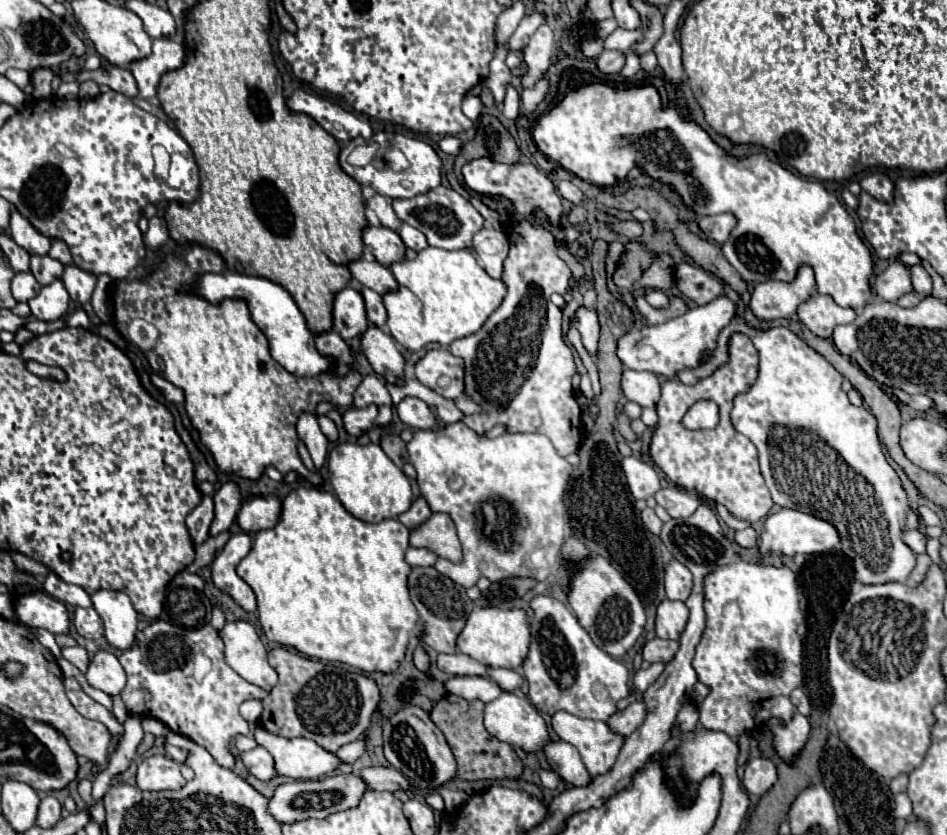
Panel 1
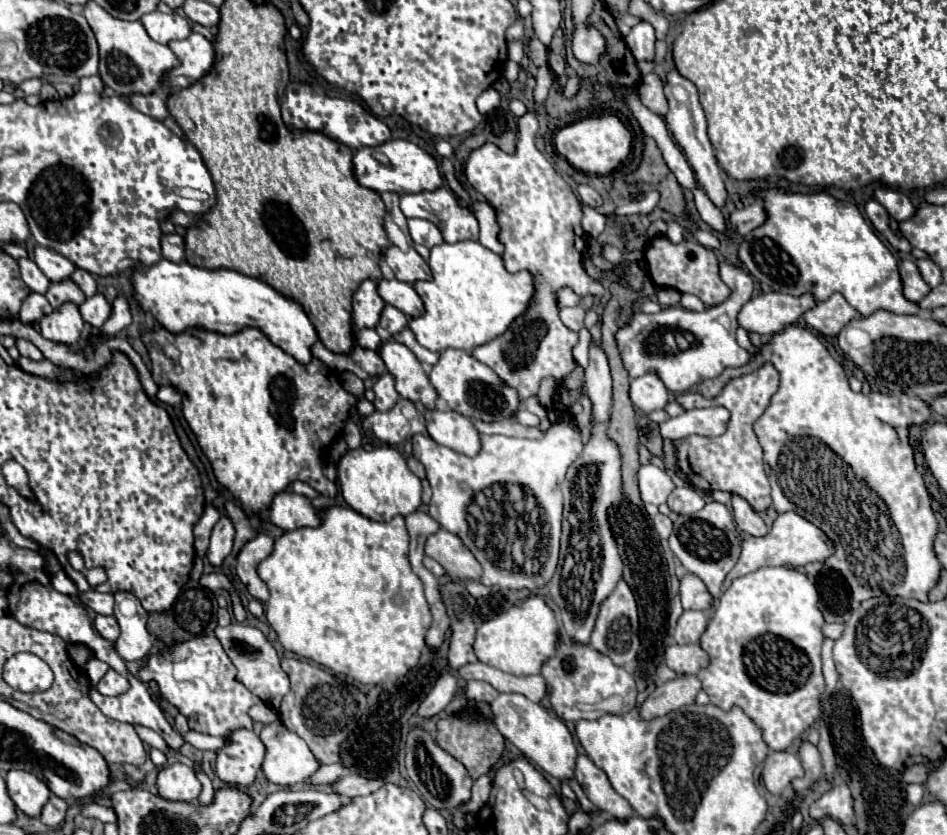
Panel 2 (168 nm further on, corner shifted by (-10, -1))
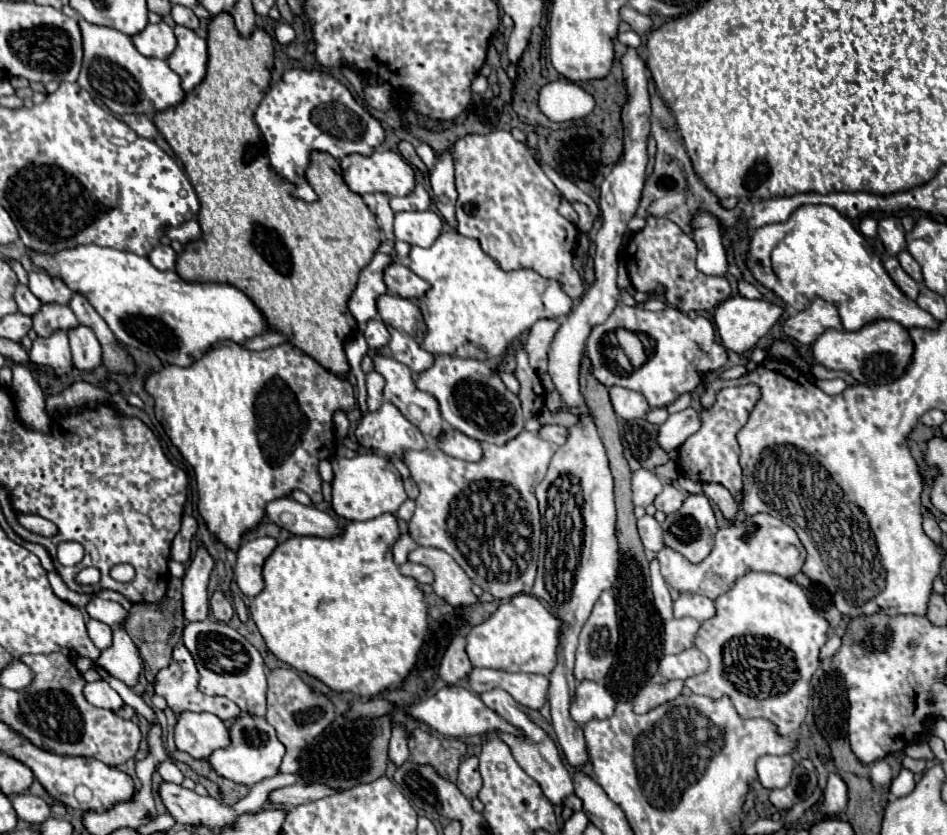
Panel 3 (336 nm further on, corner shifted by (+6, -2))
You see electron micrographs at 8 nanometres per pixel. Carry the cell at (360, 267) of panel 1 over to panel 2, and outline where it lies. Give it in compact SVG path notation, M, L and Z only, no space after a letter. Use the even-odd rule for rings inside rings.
M396 278L392 280L378 280L378 292L384 298L386 304L398 308L400 312L404 312L406 316L420 316L424 314L424 302L422 298L416 294L414 286L400 282Z

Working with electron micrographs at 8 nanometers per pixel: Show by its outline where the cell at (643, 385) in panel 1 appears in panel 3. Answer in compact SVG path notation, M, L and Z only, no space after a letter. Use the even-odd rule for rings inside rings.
M612 387L610 389L610 401L616 409L616 415L620 415L622 419L644 417L646 411L650 409L650 405L642 393L626 389L626 387Z

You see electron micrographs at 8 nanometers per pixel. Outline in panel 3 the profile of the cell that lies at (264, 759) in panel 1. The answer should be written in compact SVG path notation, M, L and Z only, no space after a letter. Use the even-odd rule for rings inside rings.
M190 713L178 717L174 741L178 751L186 751L198 761L206 761L216 749L230 745L230 733L222 719L212 713Z

